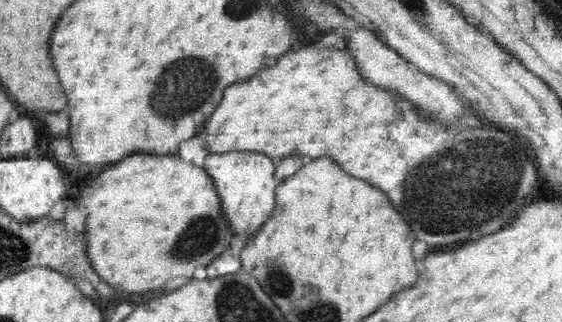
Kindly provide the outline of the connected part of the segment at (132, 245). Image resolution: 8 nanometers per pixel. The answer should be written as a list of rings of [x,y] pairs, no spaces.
[[[179,154],[175,155],[133,155],[130,157],[123,157],[121,160],[108,164],[103,168],[109,168],[105,170],[91,186],[87,186],[83,190],[83,204],[87,206],[87,220],[85,220],[85,226],[87,226],[87,232],[89,232],[89,258],[91,258],[91,263],[95,267],[95,271],[115,287],[115,289],[121,291],[125,290],[128,293],[137,293],[143,295],[144,293],[155,290],[155,288],[161,288],[165,286],[169,280],[173,278],[193,278],[193,272],[199,268],[199,266],[207,266],[209,262],[213,261],[215,256],[223,255],[225,250],[229,250],[229,244],[235,240],[235,245],[237,244],[237,236],[235,236],[235,230],[231,221],[227,219],[224,213],[223,199],[219,195],[219,189],[215,185],[213,177],[207,172],[205,167],[195,166],[193,163],[188,163],[181,159]]]

